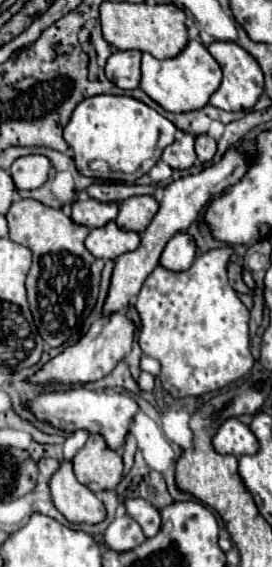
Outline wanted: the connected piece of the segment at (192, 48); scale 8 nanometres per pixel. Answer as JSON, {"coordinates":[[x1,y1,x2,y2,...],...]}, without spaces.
{"coordinates":[[189,40,189,44,175,58,157,60,151,54,143,54,141,90,169,112,189,112,203,108,209,102,209,96,219,88,219,84,221,66,197,40]]}

